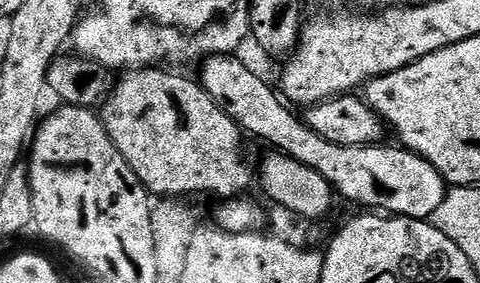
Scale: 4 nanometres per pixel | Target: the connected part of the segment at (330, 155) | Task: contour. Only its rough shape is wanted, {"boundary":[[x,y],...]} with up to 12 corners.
{"boundary":[[234,55],[203,90],[244,134],[367,211],[429,219],[447,197],[423,157],[321,139]]}

